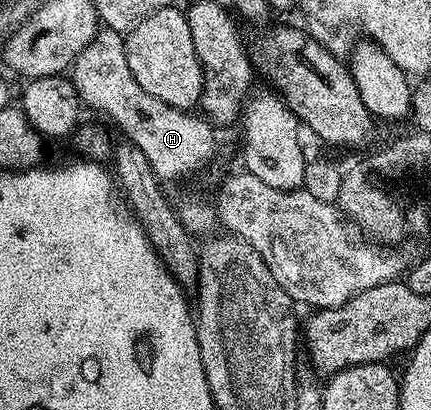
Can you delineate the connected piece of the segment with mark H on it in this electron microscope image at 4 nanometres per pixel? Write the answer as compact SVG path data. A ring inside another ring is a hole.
M99 30L96 38L76 57L72 68L72 82L75 91L78 92L79 100L85 106L87 103L92 110L107 115L126 134L123 136L128 142L136 145L136 149L140 149L140 153L144 153L152 173L158 180L182 179L185 175L194 175L213 157L215 128L197 114L194 116L194 113L190 111L178 111L164 101L144 93L144 89L140 89L140 85L136 85L136 77L132 77L132 69L128 69L126 40L119 32Z

